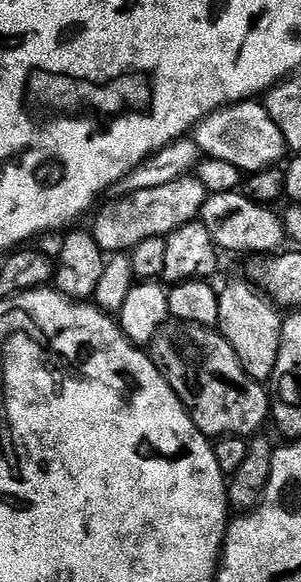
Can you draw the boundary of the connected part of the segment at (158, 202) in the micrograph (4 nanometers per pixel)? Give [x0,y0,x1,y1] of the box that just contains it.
[89,175,208,254]

